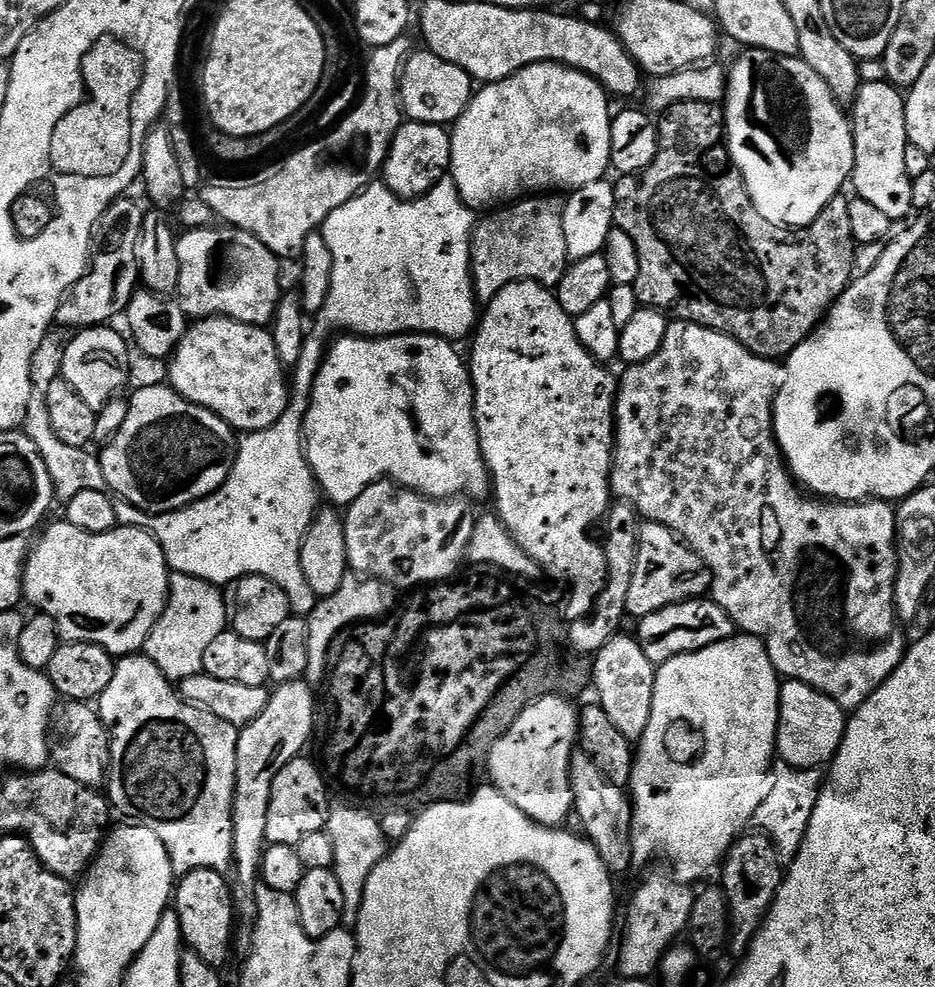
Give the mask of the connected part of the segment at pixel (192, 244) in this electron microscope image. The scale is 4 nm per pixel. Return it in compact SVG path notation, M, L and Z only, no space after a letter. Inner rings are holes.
M219 227L190 228L179 233L176 240L178 254L178 303L185 317L206 320L213 316L225 316L243 324L268 326L276 314L276 306L282 299L280 292L281 261L256 236L229 227L219 232Z

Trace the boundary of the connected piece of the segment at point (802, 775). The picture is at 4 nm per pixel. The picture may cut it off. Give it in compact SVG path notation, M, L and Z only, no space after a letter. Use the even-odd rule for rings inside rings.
M781 767L781 772L775 773L770 787L764 793L762 806L752 815L751 823L757 824L759 831L772 841L775 851L781 857L791 858L798 854L802 842L806 838L806 830L810 826L810 818L814 814L814 806L820 797L822 787L822 772L817 768Z

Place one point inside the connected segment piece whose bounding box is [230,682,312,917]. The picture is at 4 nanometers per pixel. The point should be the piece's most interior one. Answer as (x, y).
(280, 733)

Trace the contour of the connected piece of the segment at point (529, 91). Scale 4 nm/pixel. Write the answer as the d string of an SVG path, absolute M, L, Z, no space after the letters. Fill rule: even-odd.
M531 64L520 72L515 72L510 78L499 80L493 84L484 84L483 87L473 95L472 101L468 103L468 109L461 114L451 129L452 137L452 166L450 179L458 186L458 194L464 199L465 204L473 210L499 210L505 206L511 206L533 194L571 194L577 188L590 186L590 182L598 182L609 175L612 162L612 122L610 111L608 112L609 97L595 81L591 80L584 72L573 68L565 68L563 64Z

